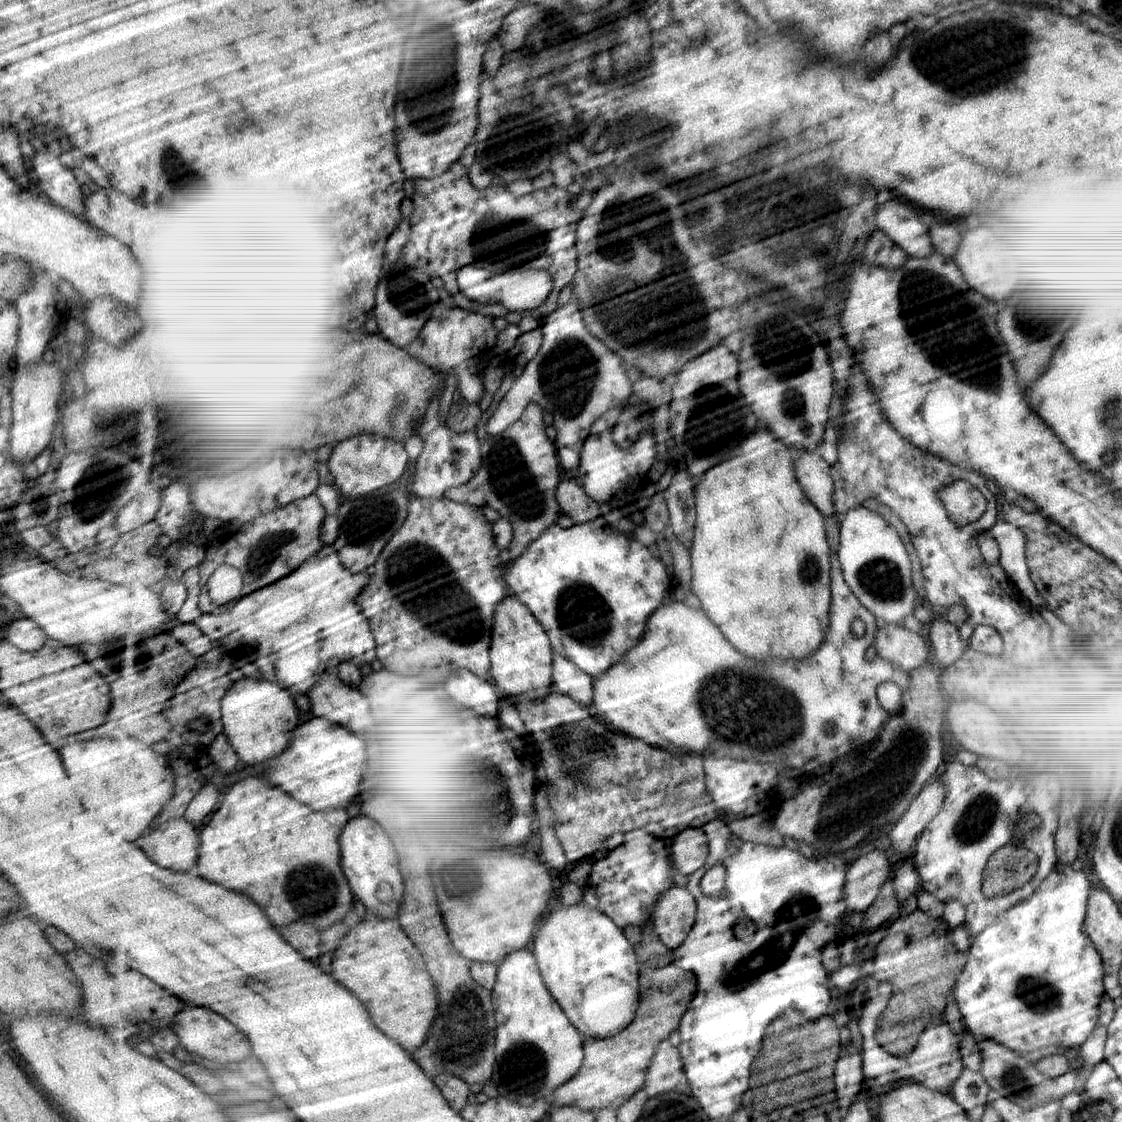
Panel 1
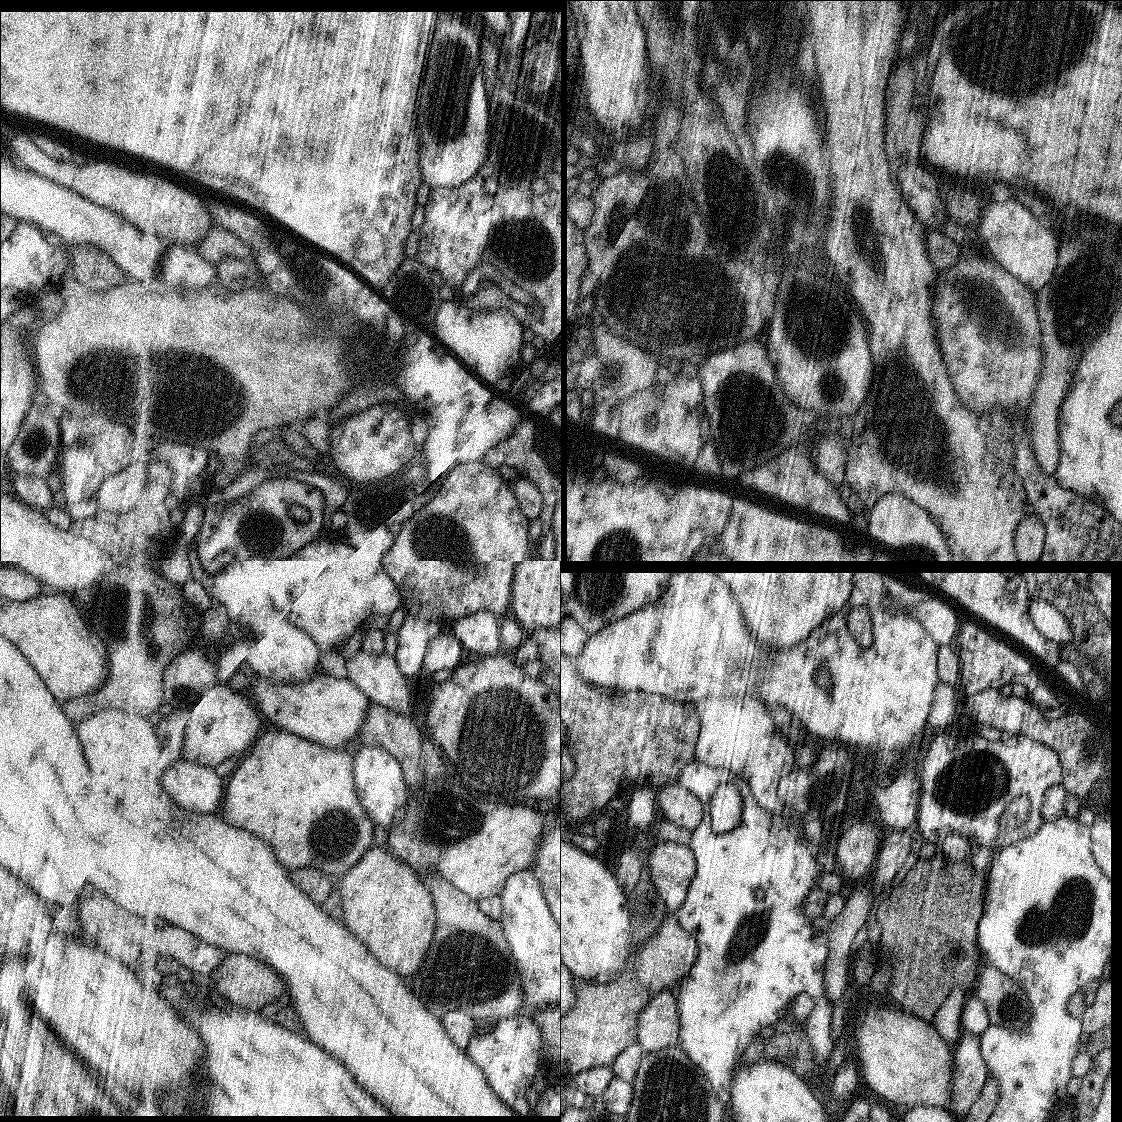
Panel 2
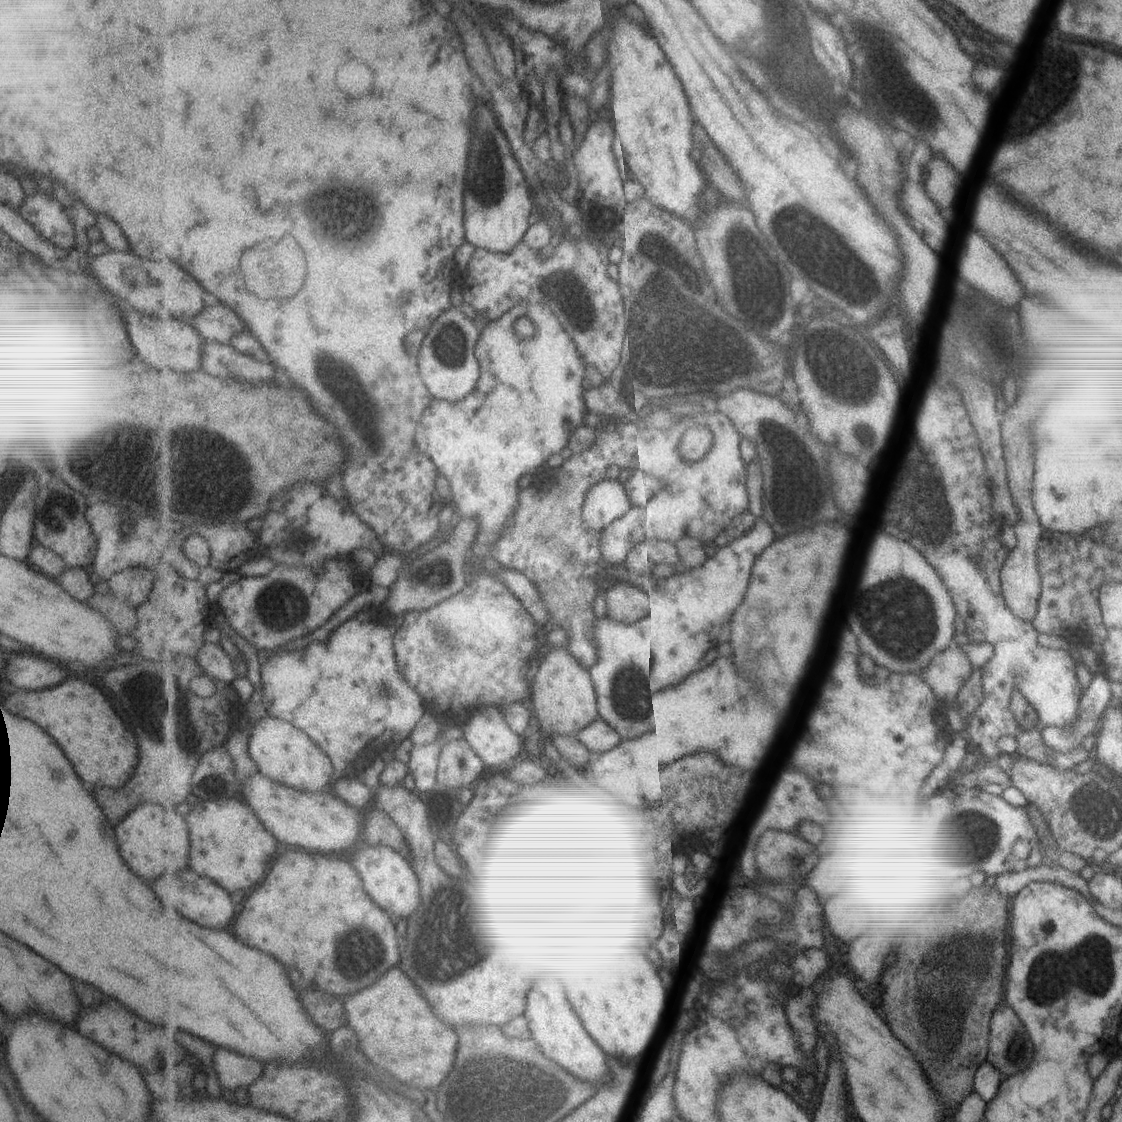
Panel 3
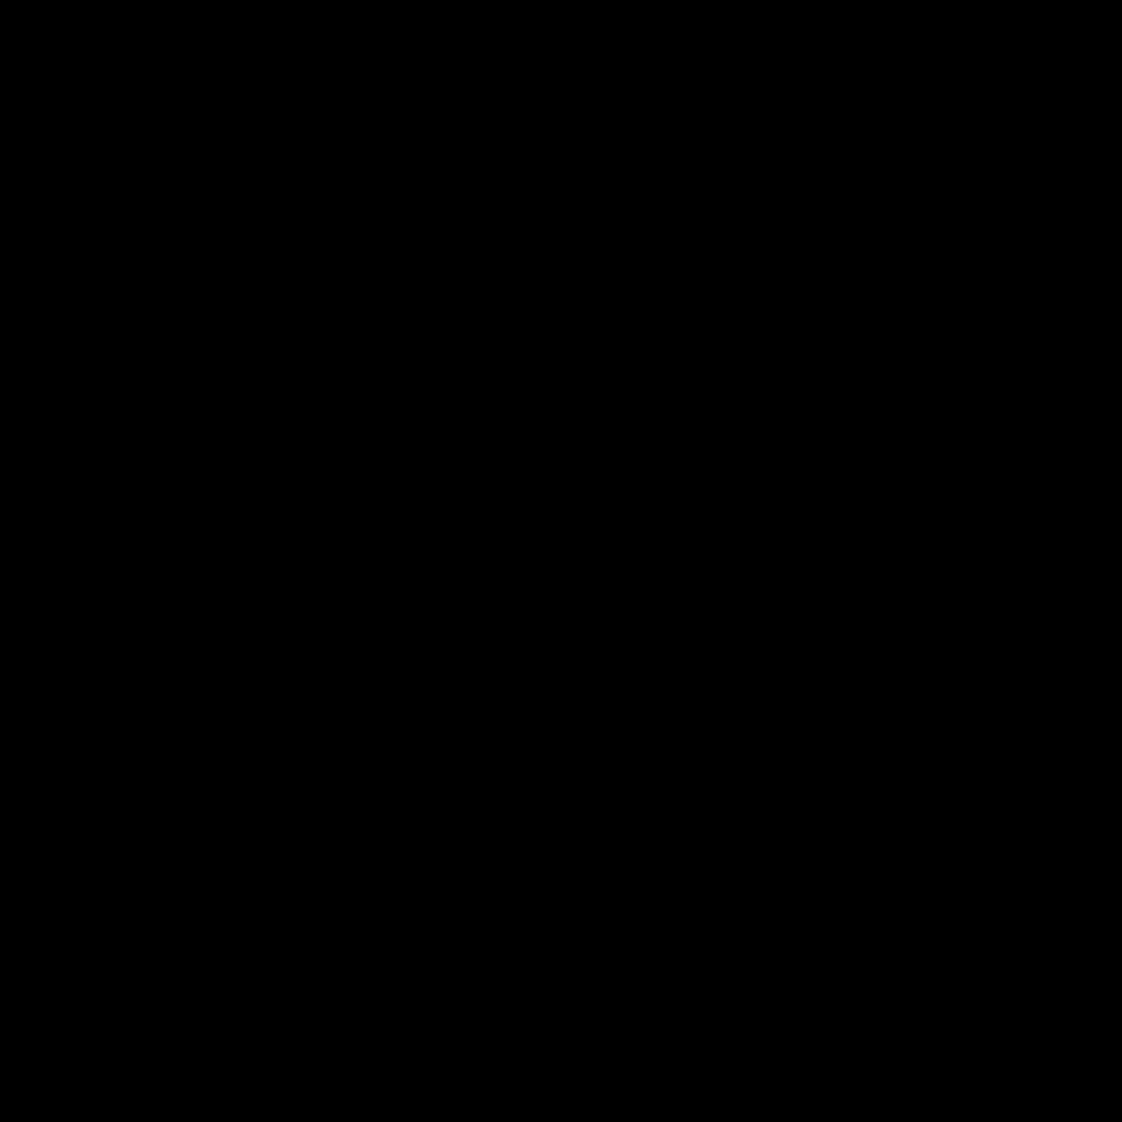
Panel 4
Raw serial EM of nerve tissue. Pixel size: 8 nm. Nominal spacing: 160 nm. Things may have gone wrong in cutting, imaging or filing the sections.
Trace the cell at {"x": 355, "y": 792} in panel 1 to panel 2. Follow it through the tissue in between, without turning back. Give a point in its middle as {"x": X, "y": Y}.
{"x": 329, "y": 711}

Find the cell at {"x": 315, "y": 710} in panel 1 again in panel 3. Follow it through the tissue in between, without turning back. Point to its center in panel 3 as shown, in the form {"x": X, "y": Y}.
{"x": 475, "y": 967}

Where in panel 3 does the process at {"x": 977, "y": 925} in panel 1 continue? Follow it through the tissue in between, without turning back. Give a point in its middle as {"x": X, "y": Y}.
{"x": 964, "y": 830}

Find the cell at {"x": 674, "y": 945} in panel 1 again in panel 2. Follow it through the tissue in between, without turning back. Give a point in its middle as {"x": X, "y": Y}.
{"x": 674, "y": 866}

